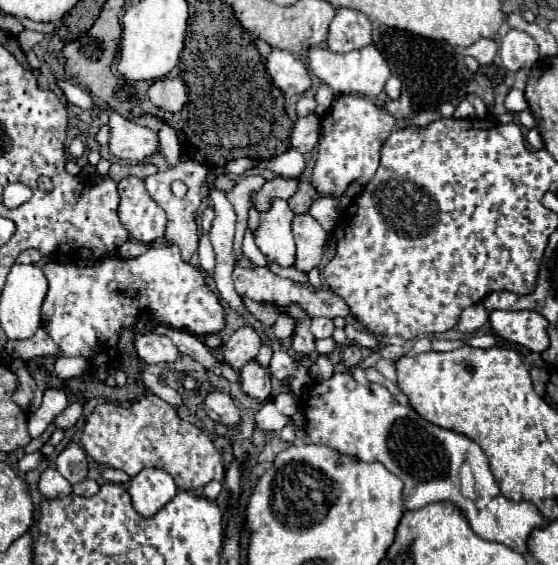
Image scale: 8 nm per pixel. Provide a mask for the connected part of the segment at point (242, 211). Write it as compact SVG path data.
M250 175L250 177L244 177L244 179L236 181L234 189L226 193L226 199L232 203L232 207L236 211L236 217L238 217L236 219L234 251L236 251L236 257L238 257L240 265L252 265L246 257L240 255L240 245L242 245L244 233L246 233L246 221L248 221L248 209L250 209L250 195L254 191L258 191L264 183L266 183L266 179L262 175Z

